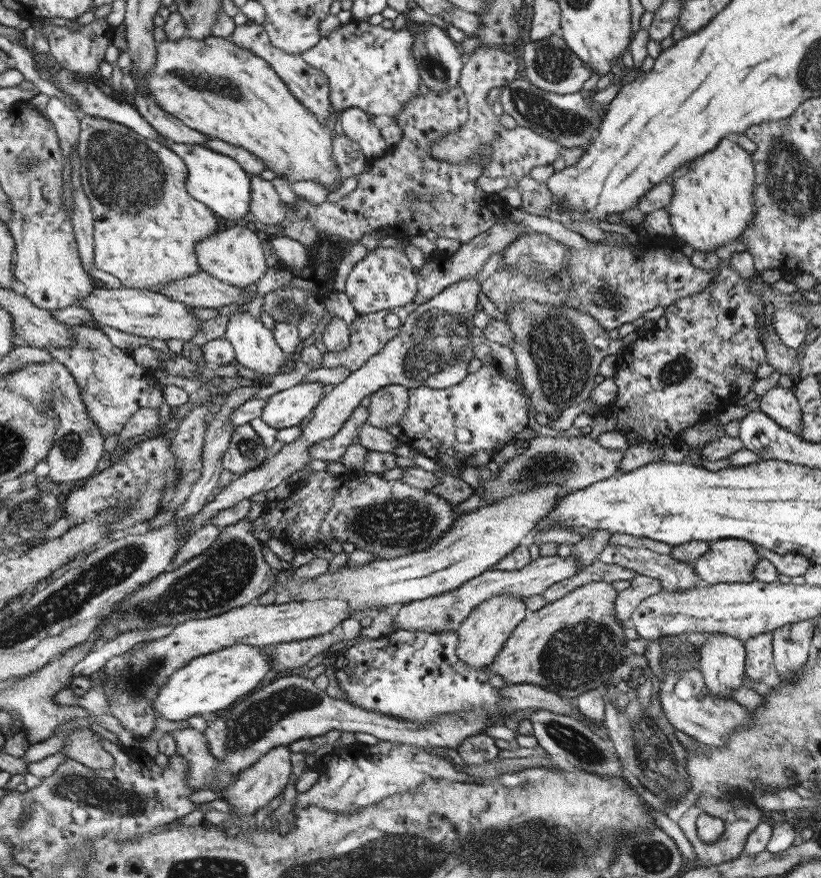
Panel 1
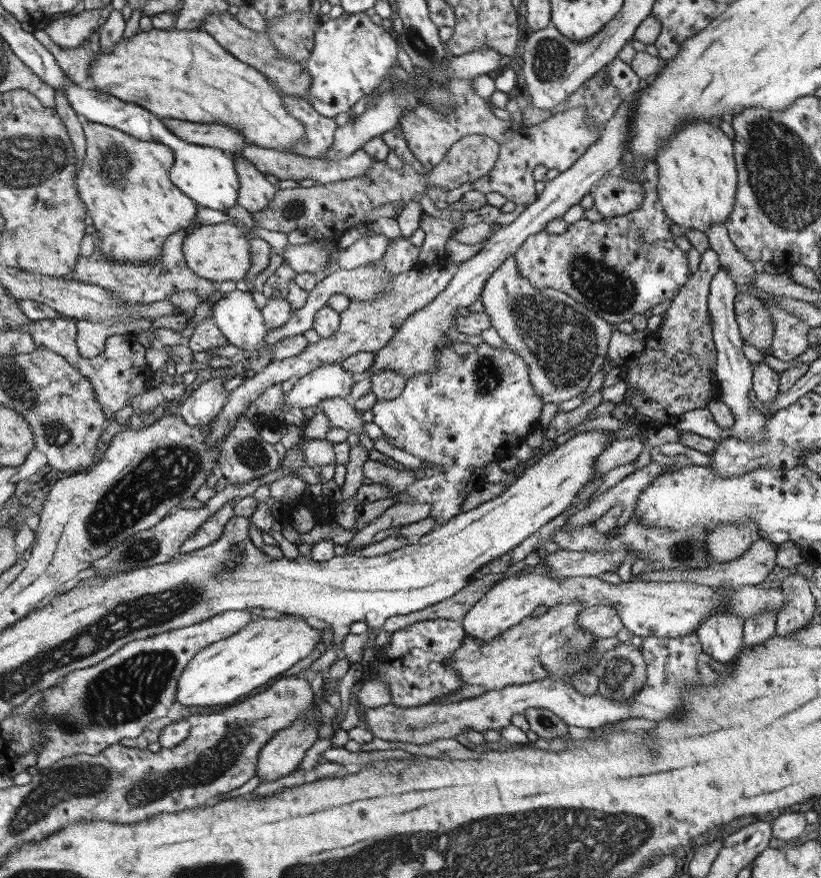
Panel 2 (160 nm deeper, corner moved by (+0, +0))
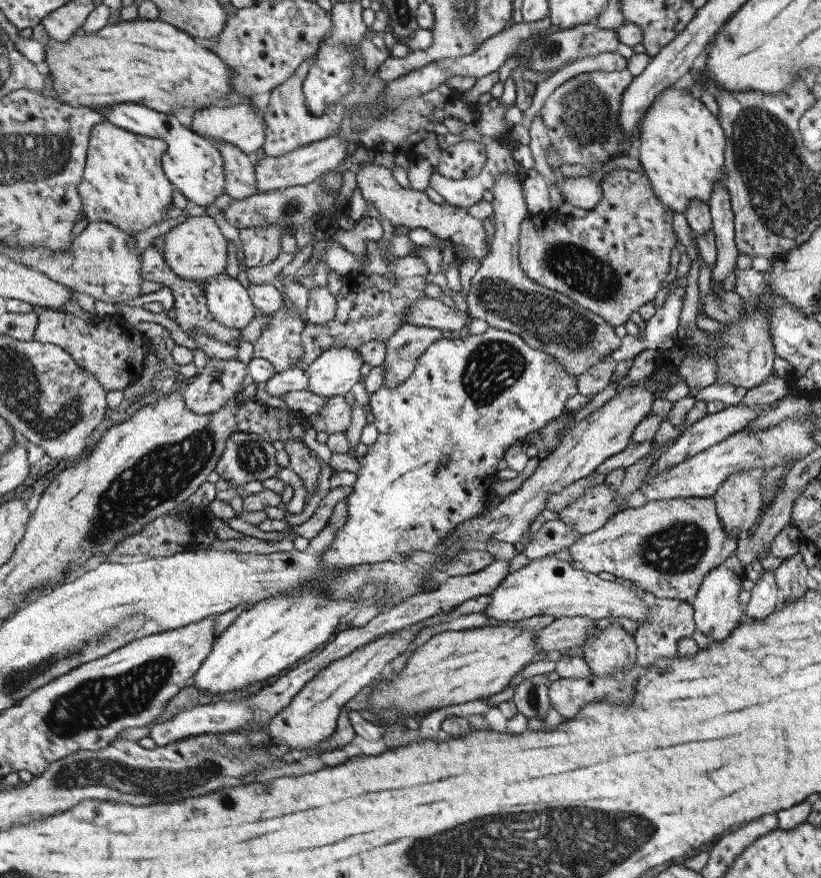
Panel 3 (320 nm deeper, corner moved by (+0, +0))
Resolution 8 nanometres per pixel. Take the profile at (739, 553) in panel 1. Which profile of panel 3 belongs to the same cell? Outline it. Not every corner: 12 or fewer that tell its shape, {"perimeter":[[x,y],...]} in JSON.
{"perimeter":[[752,471],[727,475],[711,496],[728,535],[758,517]]}

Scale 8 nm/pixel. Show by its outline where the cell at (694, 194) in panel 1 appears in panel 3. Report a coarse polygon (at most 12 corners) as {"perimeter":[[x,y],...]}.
{"perimeter":[[693,90],[640,118],[653,194],[684,214],[725,180],[725,137]]}

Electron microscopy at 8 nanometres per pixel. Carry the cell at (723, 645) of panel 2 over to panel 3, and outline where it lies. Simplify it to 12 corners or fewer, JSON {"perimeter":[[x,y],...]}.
{"perimeter":[[735,555],[703,575],[690,598],[695,630],[723,640],[745,614]]}

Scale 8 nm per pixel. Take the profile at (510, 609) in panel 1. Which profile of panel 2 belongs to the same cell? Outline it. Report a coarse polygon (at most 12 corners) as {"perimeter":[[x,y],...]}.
{"perimeter":[[515,573],[460,621],[490,641],[545,609],[612,604],[635,636],[782,607],[780,588]]}

